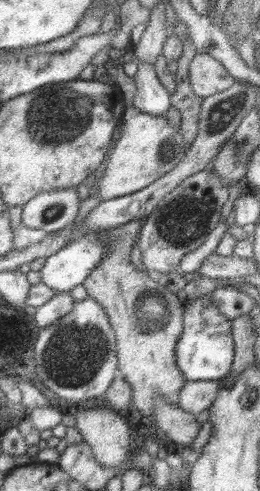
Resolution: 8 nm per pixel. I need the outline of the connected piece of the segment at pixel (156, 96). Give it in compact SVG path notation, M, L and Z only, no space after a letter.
M138 62L139 71L136 75L139 88L134 106L152 116L168 116L173 105L173 94L162 83L154 64Z

